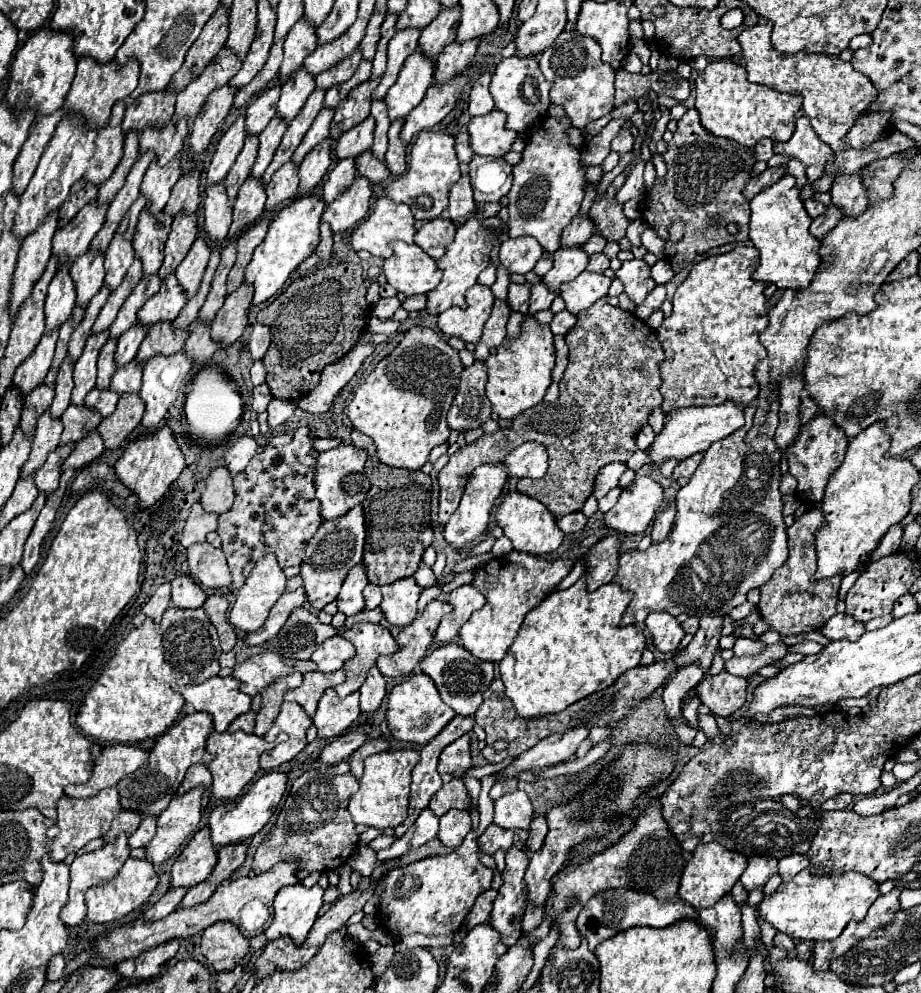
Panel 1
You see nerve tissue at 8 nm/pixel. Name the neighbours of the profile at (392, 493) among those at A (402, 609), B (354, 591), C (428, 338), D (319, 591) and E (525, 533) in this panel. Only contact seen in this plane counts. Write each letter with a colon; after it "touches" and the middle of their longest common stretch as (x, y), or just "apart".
A: touches (396, 580)
B: touches (365, 573)
C: touches (377, 455)
D: touches (365, 531)
E: apart

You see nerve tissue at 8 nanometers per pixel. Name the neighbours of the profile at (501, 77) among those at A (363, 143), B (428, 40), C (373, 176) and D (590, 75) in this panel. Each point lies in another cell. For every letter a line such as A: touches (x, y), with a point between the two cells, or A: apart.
A: apart
B: apart
C: apart
D: touches (546, 80)

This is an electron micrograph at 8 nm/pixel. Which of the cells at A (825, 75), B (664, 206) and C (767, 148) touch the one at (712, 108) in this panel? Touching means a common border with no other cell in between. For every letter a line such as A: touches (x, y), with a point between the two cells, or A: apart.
A: touches (770, 86)
B: touches (716, 134)
C: touches (763, 139)

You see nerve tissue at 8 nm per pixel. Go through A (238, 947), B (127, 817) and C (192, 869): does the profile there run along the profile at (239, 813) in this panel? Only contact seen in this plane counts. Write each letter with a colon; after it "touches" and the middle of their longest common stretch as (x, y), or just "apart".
A: apart
B: apart
C: touches (210, 838)

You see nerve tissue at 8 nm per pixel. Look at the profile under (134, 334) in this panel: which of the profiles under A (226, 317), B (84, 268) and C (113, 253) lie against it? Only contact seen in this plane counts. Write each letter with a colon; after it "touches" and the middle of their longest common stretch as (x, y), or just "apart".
A: apart
B: apart
C: apart

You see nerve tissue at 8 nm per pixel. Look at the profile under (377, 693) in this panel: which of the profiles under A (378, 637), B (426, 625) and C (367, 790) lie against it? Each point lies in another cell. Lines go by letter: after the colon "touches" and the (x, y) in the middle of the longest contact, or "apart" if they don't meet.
A: touches (365, 677)
B: touches (380, 672)
C: apart

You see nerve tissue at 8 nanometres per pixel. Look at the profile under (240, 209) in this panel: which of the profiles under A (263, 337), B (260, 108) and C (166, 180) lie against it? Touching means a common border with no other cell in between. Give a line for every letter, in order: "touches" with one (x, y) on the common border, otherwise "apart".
A: apart
B: apart
C: apart

